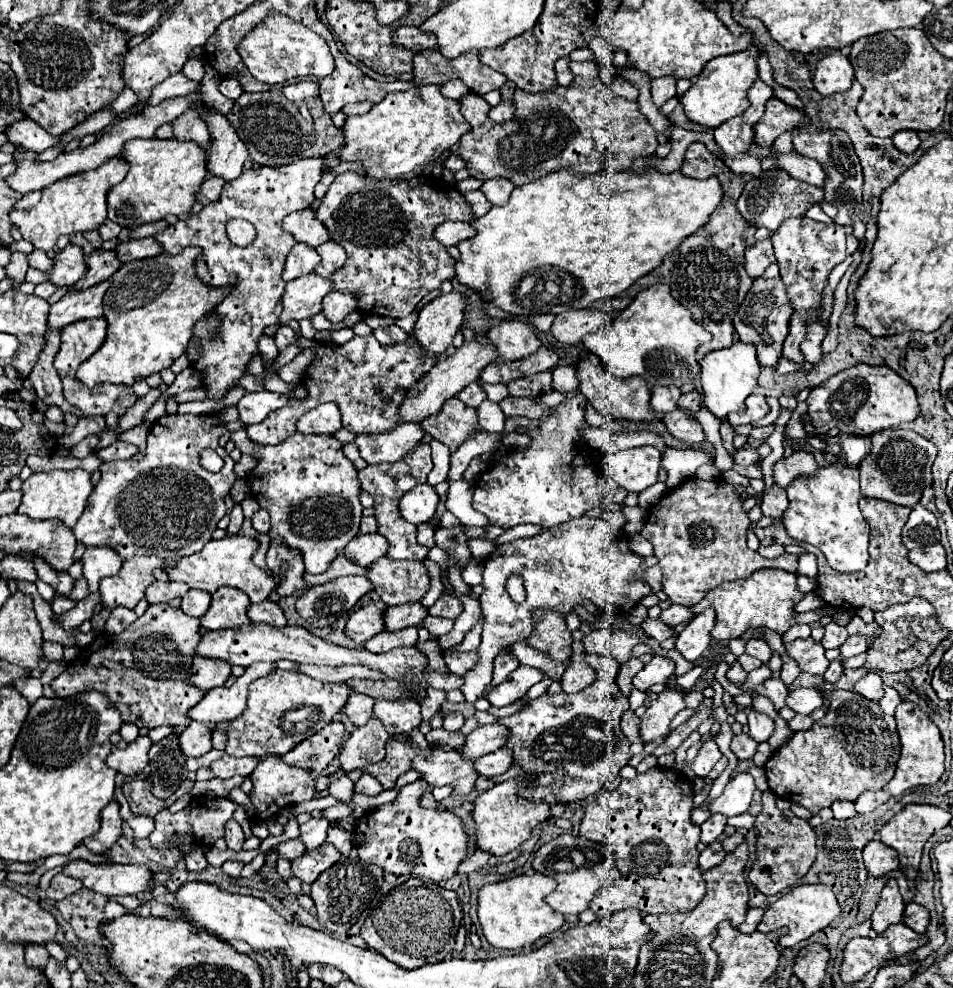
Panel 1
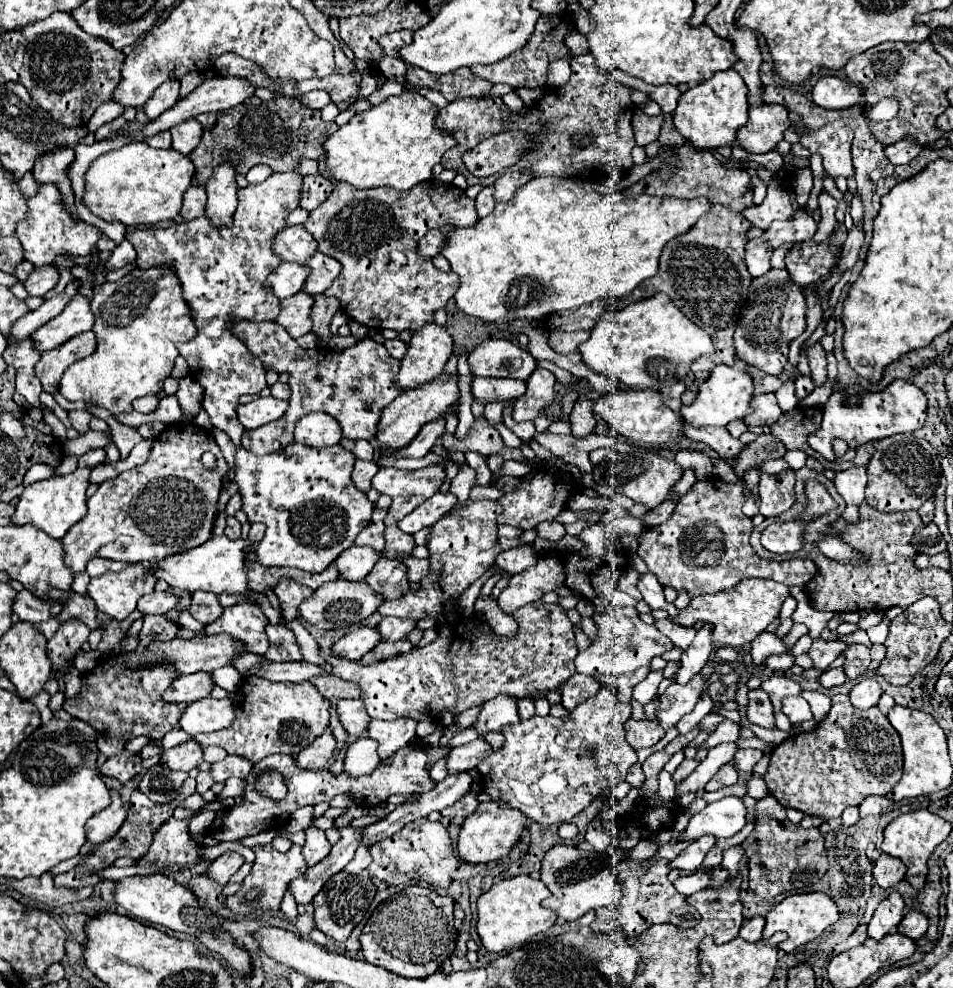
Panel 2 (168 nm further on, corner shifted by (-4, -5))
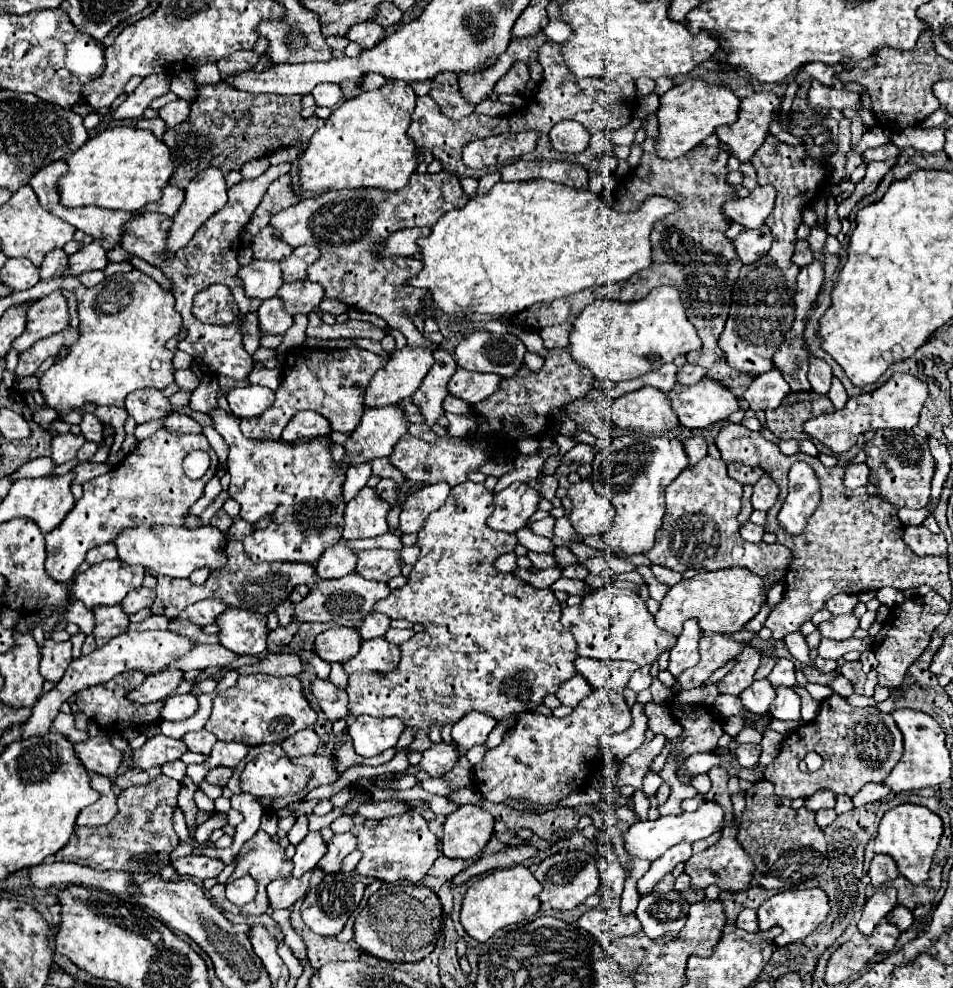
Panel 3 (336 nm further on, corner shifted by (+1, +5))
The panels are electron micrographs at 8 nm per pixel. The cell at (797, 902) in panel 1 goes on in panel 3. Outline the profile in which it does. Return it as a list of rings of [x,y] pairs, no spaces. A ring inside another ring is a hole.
[[[806,889],[806,891],[784,891],[778,893],[774,897],[770,897],[768,901],[762,903],[762,907],[758,909],[758,923],[760,923],[760,931],[766,931],[774,925],[782,927],[782,935],[774,939],[774,943],[778,947],[802,941],[804,937],[808,937],[828,915],[830,905],[828,905],[828,897],[822,889]]]

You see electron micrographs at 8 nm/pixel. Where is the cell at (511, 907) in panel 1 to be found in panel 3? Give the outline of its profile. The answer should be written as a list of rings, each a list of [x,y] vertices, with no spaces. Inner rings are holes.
[[[514,865],[508,869],[498,869],[490,875],[484,875],[482,879],[478,879],[468,887],[460,909],[460,923],[472,939],[488,941],[492,933],[496,933],[498,929],[532,919],[540,911],[540,901],[538,901],[540,891],[542,885],[528,871],[528,867]]]

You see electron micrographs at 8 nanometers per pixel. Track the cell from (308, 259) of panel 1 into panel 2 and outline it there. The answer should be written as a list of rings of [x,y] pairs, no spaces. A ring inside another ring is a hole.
[[[281,263],[273,273],[269,273],[265,285],[269,285],[279,299],[285,299],[285,297],[291,297],[297,291],[301,291],[307,277],[309,277],[307,265]]]

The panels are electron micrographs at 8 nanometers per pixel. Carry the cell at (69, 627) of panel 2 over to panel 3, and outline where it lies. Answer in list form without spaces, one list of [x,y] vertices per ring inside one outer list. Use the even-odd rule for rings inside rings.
[[[46,639],[42,643],[42,661],[40,661],[40,675],[46,679],[46,681],[52,681],[52,683],[58,683],[58,679],[62,679],[66,667],[70,665],[72,657],[70,657],[70,651],[72,651],[72,643],[70,641],[64,641],[64,643],[54,643],[52,639]]]

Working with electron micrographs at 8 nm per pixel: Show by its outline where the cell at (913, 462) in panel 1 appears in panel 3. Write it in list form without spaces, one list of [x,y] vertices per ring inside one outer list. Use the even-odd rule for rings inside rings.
[[[876,431],[874,439],[864,445],[868,455],[866,465],[870,467],[870,483],[880,487],[880,497],[890,501],[894,507],[922,509],[930,503],[930,483],[934,475],[934,457],[930,455],[926,437],[914,431]]]

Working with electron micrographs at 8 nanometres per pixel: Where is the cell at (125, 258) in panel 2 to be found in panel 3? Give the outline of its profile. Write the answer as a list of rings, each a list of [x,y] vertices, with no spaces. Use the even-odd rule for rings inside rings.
[[[92,241],[92,243],[84,245],[78,253],[70,255],[66,275],[68,275],[68,277],[78,277],[78,275],[84,273],[84,271],[104,269],[104,267],[108,265],[106,253],[108,253],[108,251],[106,251],[98,241]]]

